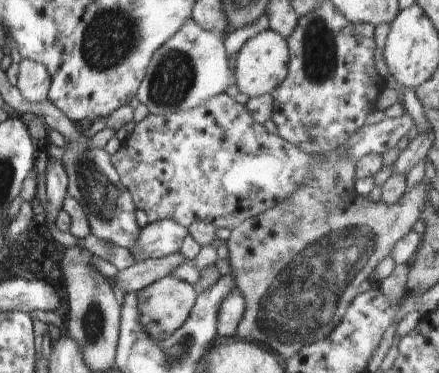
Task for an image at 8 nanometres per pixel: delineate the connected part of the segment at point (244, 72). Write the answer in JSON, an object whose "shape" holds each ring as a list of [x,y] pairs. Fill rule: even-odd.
{"shape":[[[267,28],[248,39],[236,55],[234,81],[240,92],[249,98],[271,94],[288,75],[289,49],[287,42],[278,33]]]}

